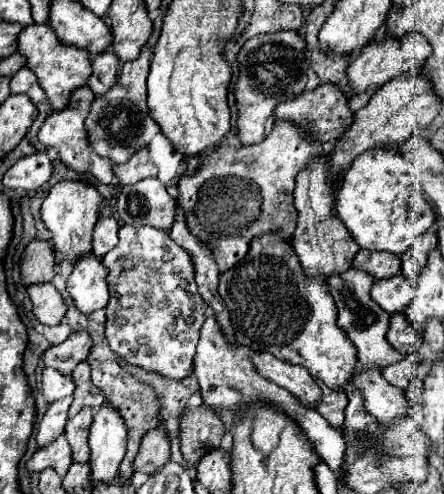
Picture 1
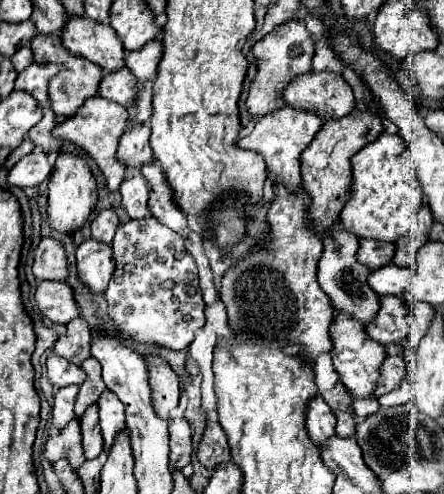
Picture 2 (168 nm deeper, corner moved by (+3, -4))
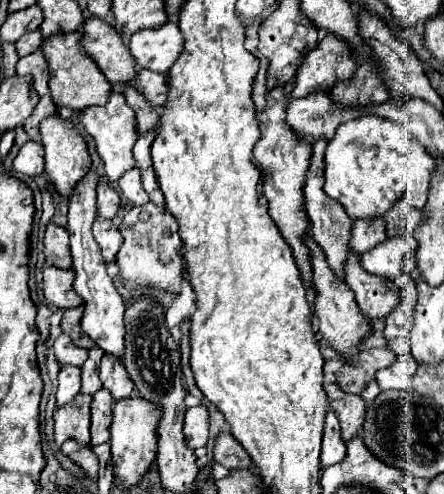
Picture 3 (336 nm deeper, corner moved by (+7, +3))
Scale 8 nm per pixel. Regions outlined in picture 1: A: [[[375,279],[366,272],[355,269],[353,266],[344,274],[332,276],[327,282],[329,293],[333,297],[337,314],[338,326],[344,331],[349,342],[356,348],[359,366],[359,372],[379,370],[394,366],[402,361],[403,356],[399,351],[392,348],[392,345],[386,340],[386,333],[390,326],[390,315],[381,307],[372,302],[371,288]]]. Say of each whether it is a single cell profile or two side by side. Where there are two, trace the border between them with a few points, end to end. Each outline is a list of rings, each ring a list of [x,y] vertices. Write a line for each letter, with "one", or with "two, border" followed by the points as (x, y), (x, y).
A: one

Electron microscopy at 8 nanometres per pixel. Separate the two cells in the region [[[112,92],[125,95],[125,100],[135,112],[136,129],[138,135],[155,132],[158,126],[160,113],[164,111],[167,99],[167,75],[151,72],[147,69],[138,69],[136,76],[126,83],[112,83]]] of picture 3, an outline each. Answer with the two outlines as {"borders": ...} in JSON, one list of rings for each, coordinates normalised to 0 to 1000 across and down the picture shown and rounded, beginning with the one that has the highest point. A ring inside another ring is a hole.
{"borders":[[[[311,140],[306,154],[284,168],[252,168],[252,186],[279,190],[291,178],[300,176],[329,209],[342,213],[342,217],[356,229],[369,225],[369,215],[376,200],[376,152],[340,146],[331,140]]],[[[291,174],[282,186],[282,202],[288,215],[304,227],[311,273],[349,267],[356,255],[360,229],[351,227],[340,211],[329,209],[322,194],[295,174]]]]}

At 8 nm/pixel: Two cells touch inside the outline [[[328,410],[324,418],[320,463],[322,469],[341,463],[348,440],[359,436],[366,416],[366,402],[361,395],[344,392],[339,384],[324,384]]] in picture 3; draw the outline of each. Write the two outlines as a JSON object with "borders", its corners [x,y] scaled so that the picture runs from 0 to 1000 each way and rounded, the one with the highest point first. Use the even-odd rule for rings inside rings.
{"borders":[[[[730,777],[739,824],[755,832],[766,854],[768,883],[775,895],[809,883],[824,842],[824,814],[813,800],[775,794],[764,777]]],[[[739,824],[730,846],[721,937],[725,949],[768,937],[779,923],[779,899],[768,883],[766,854],[755,832]]]]}

